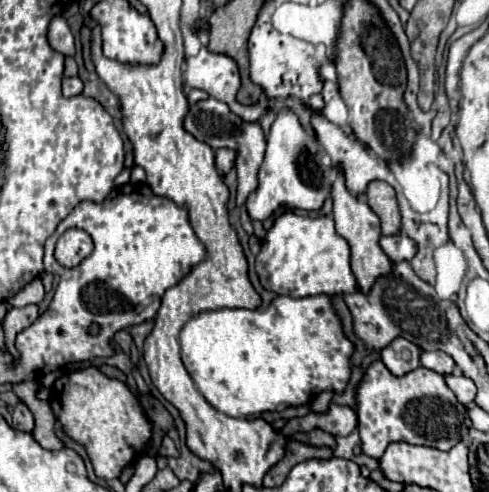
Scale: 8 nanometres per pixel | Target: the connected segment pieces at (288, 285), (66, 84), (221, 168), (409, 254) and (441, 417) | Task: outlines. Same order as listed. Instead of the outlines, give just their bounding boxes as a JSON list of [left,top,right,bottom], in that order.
[[256,212,356,298],[62,78,84,96],[214,148,236,174],[380,232,416,262],[356,360,466,458]]

